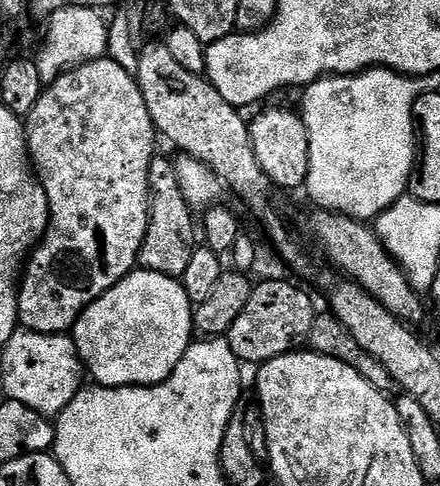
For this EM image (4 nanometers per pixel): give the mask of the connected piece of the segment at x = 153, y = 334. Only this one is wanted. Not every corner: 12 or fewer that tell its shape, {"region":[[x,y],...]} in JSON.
{"region":[[133,270],[73,339],[104,388],[165,382],[193,342],[176,277]]}

